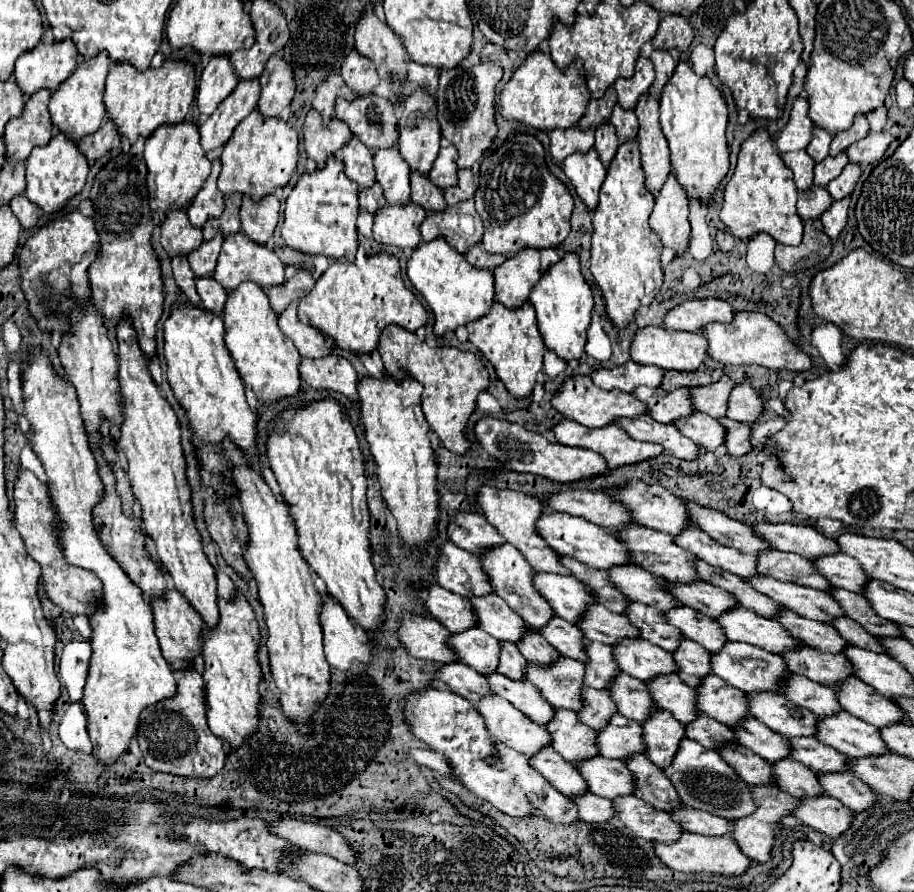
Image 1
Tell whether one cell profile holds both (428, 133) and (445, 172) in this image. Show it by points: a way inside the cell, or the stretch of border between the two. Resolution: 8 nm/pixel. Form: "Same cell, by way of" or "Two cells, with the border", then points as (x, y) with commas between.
Two cells, with the border (429, 175), (433, 163), (436, 161), (436, 158), (438, 157), (440, 148), (445, 144)

